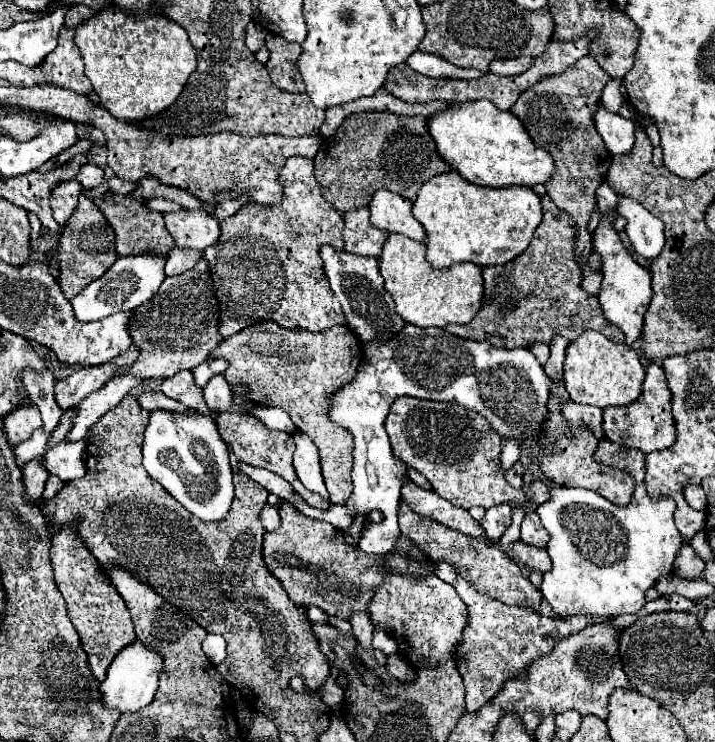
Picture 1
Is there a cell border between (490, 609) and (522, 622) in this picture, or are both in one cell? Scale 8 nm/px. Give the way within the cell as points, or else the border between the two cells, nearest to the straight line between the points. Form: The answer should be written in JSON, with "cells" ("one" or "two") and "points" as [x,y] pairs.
{"cells":"one","points":[[525,614]]}

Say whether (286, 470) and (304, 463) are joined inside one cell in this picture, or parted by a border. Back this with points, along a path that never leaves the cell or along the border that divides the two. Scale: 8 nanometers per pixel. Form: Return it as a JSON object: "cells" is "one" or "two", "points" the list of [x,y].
{"cells":"two","points":[[293,435],[296,446],[293,454],[293,466],[299,480],[305,488],[327,499]]}

